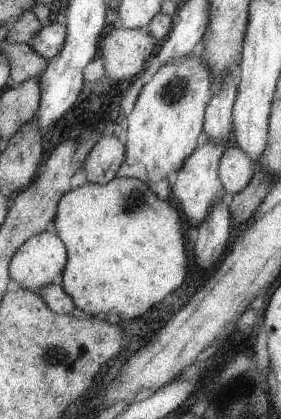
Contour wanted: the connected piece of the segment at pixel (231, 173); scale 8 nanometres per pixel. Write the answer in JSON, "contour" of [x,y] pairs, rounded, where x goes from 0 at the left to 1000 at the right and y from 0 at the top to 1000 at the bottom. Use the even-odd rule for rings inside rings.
{"contour":[[[826,344],[794,363],[779,418],[811,473],[854,461],[897,432],[918,408],[911,399],[907,384],[854,348]]]}

